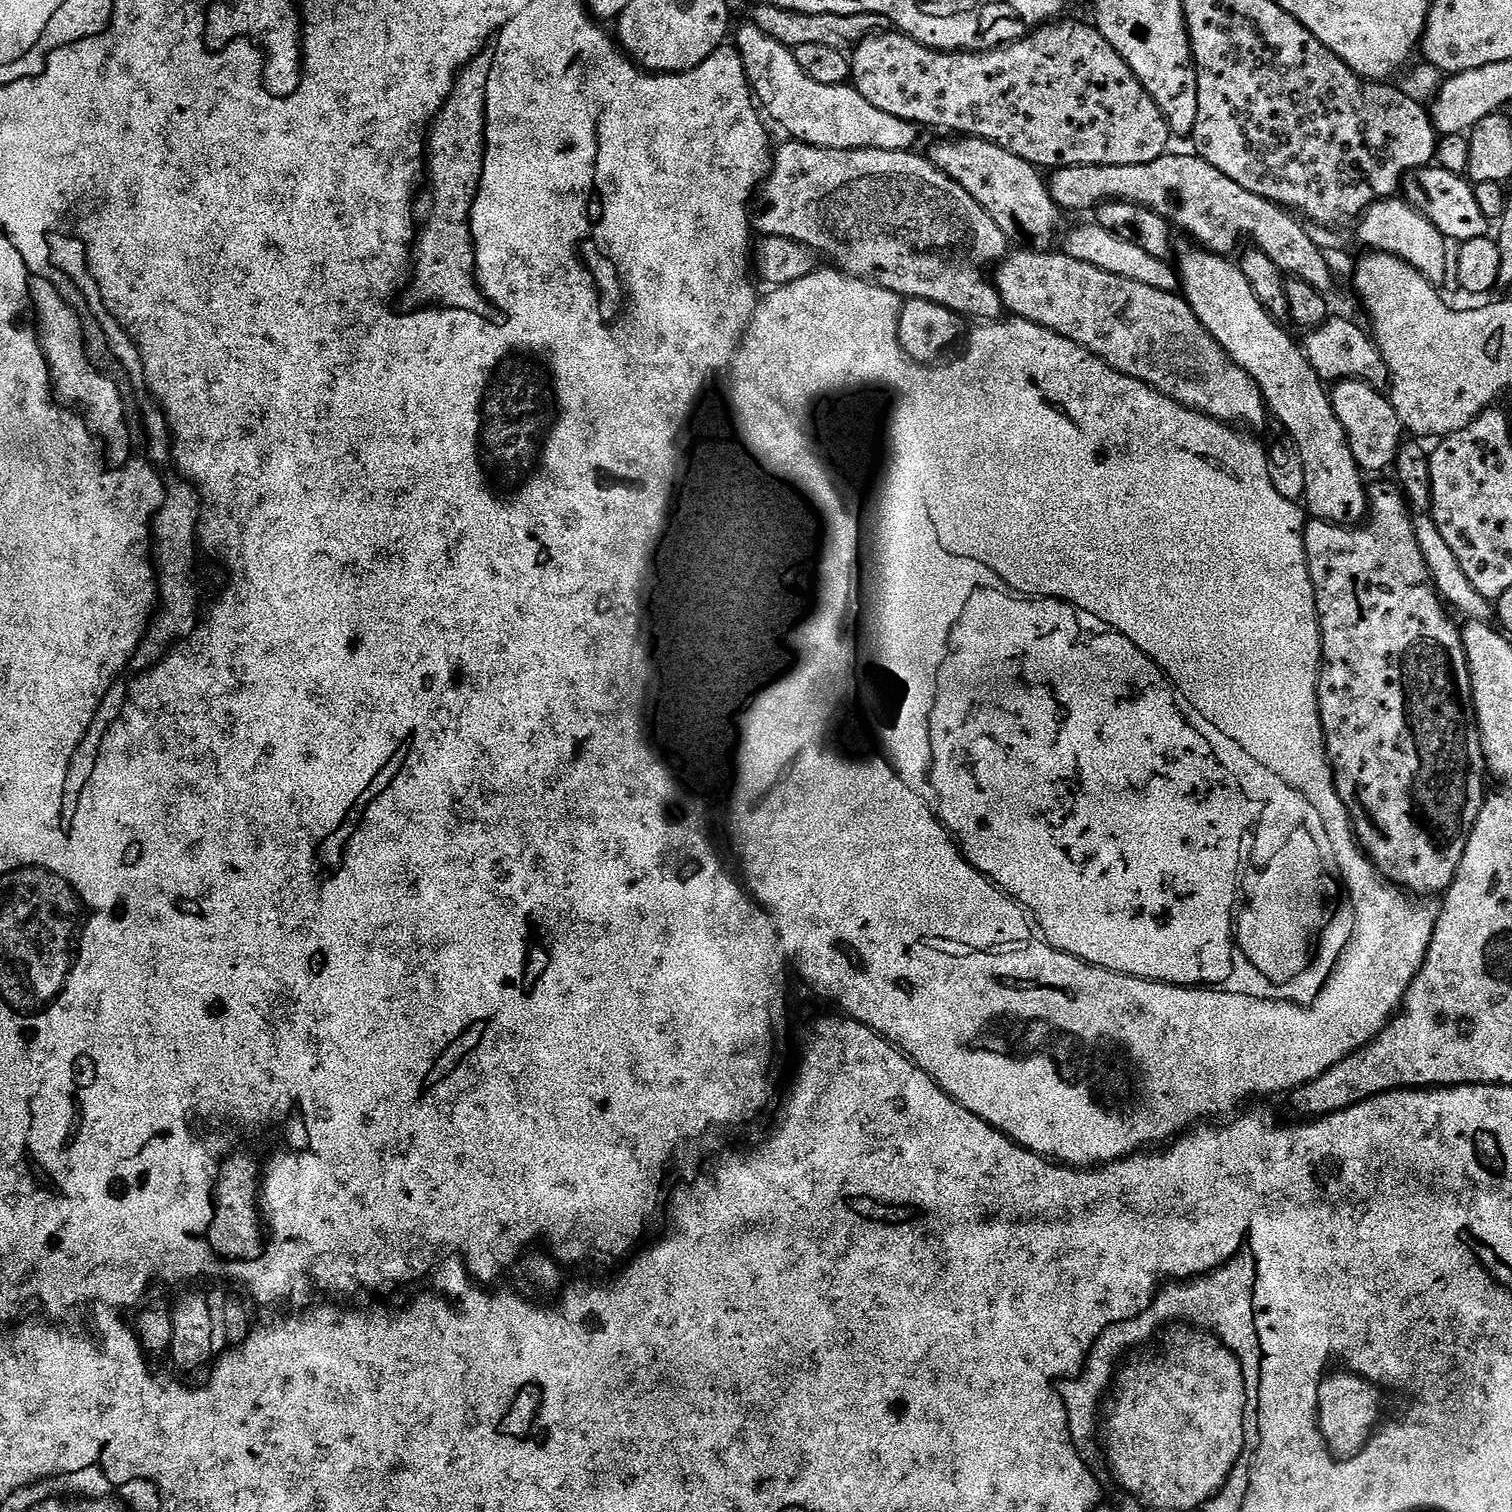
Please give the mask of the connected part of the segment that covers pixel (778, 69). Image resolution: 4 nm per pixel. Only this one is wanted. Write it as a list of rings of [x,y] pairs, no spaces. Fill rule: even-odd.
[[[745,22],[740,29],[734,32],[734,47],[740,51],[744,63],[744,73],[748,79],[748,86],[752,89],[759,107],[766,113],[767,119],[781,124],[789,132],[793,141],[801,144],[813,144],[819,148],[830,150],[854,150],[855,148],[873,148],[874,150],[890,150],[891,152],[911,152],[917,146],[921,129],[915,124],[906,122],[902,118],[894,118],[894,114],[886,114],[886,110],[878,110],[878,106],[870,106],[858,90],[848,84],[838,86],[822,86],[822,82],[814,82],[798,66],[798,58],[793,49],[786,47],[782,42],[770,38],[757,24]]]

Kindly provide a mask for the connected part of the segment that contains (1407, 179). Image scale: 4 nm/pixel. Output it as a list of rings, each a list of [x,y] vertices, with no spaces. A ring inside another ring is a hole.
[[[1439,166],[1415,168],[1404,175],[1402,196],[1427,220],[1434,222],[1443,236],[1466,241],[1489,235],[1490,221],[1478,207],[1475,187],[1464,176],[1450,174],[1450,170]]]

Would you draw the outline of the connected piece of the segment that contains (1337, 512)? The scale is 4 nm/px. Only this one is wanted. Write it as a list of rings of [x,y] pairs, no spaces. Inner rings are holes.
[[[1207,250],[1195,251],[1186,253],[1180,264],[1178,263],[1182,295],[1202,322],[1204,329],[1224,348],[1227,356],[1242,370],[1246,370],[1250,378],[1254,378],[1274,420],[1276,416],[1277,422],[1288,431],[1289,438],[1296,443],[1296,452],[1300,455],[1300,468],[1304,471],[1303,503],[1307,511],[1317,520],[1328,520],[1332,524],[1345,526],[1359,525],[1370,508],[1366,483],[1364,484],[1363,480],[1365,477],[1362,475],[1362,469],[1354,462],[1348,432],[1334,414],[1332,398],[1325,381],[1320,379],[1320,375],[1304,357],[1303,347],[1297,341],[1296,344],[1292,341],[1291,334],[1284,329],[1285,325],[1275,320],[1264,309],[1262,302],[1258,302],[1254,290],[1250,290],[1250,282],[1246,282],[1246,274],[1242,274],[1239,263],[1232,261],[1231,264],[1228,261],[1231,259],[1224,254]]]

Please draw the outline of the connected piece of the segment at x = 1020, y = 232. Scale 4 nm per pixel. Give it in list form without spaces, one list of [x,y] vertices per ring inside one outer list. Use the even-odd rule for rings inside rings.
[[[948,138],[926,152],[927,159],[942,174],[946,174],[974,202],[978,202],[998,222],[1002,234],[1006,234],[1013,245],[1028,250],[1048,250],[1053,247],[1056,227],[1060,224],[1062,209],[1054,202],[1041,169],[1036,165],[1010,154],[991,140],[975,138]]]

